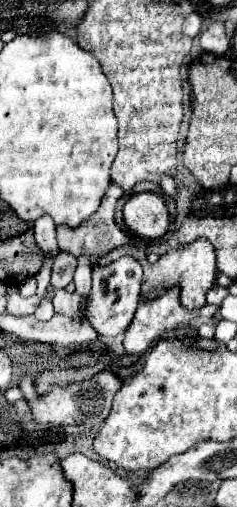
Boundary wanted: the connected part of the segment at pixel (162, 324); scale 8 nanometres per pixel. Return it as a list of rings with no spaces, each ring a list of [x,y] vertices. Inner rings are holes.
[[[171,288],[165,296],[161,296],[161,298],[157,298],[157,300],[151,300],[151,302],[141,300],[135,318],[133,318],[131,326],[129,326],[129,330],[125,332],[125,340],[123,340],[125,352],[131,354],[131,356],[141,356],[141,354],[145,354],[145,352],[149,350],[149,346],[151,346],[157,338],[163,336],[163,332],[173,330],[175,326],[179,326],[179,324],[183,324],[183,322],[187,322],[187,324],[191,324],[191,326],[201,326],[201,324],[209,322],[215,312],[217,312],[217,308],[215,308],[215,306],[209,306],[209,304],[203,306],[203,308],[199,308],[199,310],[185,310],[185,308],[181,306],[181,302],[179,302],[179,290],[177,290],[177,288]]]

